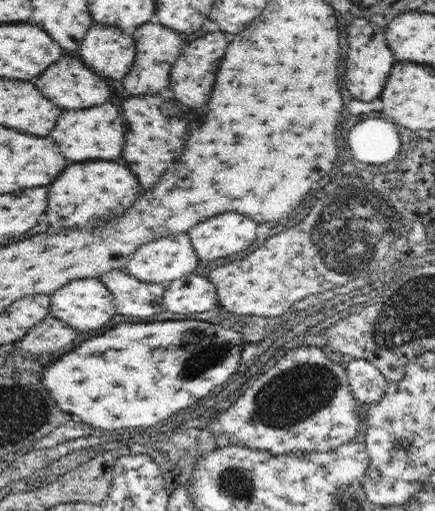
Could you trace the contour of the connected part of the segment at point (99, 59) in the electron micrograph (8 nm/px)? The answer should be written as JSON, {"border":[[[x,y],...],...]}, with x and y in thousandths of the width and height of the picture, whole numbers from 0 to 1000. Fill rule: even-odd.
{"border":[[[216,47],[184,90],[184,110],[216,129],[221,141],[244,141],[257,153],[285,153],[308,121],[308,78],[271,51]]]}

